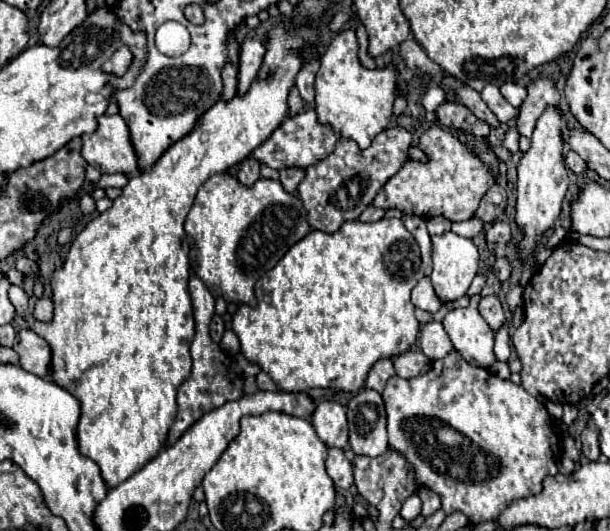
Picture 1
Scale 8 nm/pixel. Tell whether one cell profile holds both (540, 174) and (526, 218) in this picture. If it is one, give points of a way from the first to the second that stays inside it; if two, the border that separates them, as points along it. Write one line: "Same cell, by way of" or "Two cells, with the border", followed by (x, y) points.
Same cell, by way of (533, 195)

